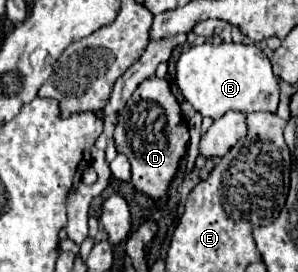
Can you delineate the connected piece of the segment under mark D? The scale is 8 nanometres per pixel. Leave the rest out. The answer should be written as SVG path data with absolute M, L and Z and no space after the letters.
M156 76L144 80L134 90L134 94L130 96L130 102L120 112L118 124L114 130L116 150L120 154L126 154L132 164L132 184L136 186L136 190L152 198L166 196L166 190L178 172L180 160L186 154L188 140L190 140L188 126L182 120L178 100L172 94L168 80L162 80Z

